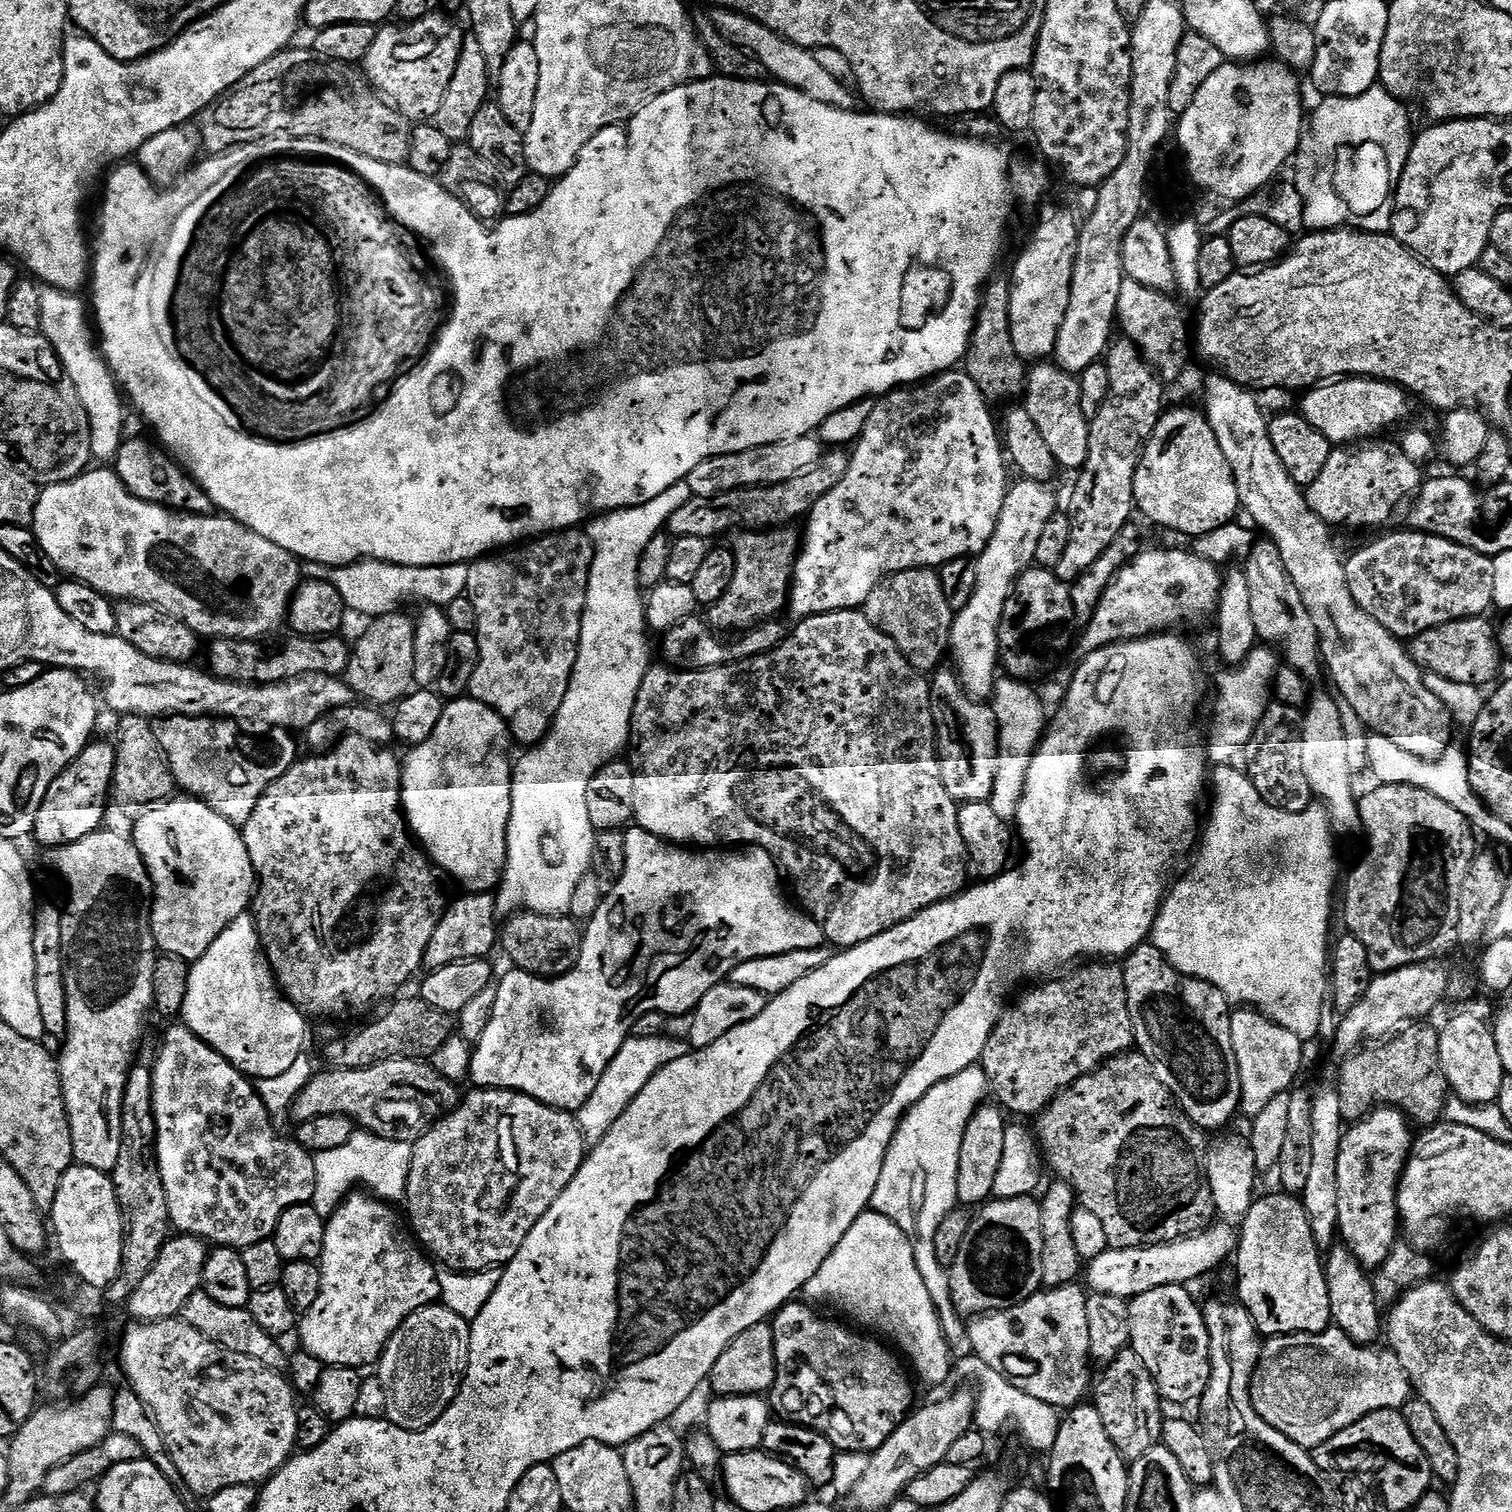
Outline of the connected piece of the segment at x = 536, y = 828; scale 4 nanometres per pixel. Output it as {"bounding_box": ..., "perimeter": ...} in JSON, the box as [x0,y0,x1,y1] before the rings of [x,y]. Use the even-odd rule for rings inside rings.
{"bounding_box":[496,480,692,916],"perimeter":[[[683,480],[670,486],[670,490],[658,494],[658,498],[642,502],[642,506],[605,512],[597,515],[587,525],[586,531],[596,553],[588,575],[578,658],[574,662],[566,698],[562,698],[562,706],[552,728],[540,743],[527,749],[527,753],[520,760],[517,759],[513,767],[507,865],[496,896],[496,906],[501,913],[512,914],[521,906],[526,906],[527,911],[543,916],[565,915],[571,906],[576,887],[593,869],[598,833],[587,813],[586,789],[601,766],[609,760],[617,759],[625,751],[638,686],[642,686],[642,678],[650,667],[649,633],[644,623],[644,600],[638,582],[638,562],[642,558],[642,550],[646,550],[646,542],[661,535],[668,527],[670,514],[674,514],[678,506],[686,506],[686,502],[690,502],[692,497],[688,481]]]}

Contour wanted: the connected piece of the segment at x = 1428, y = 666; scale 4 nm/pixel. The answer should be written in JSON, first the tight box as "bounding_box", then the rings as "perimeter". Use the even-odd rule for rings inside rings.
{"bounding_box":[1410,616,1502,688],"perimeter":[[[1478,616],[1446,622],[1418,634],[1410,641],[1410,653],[1421,672],[1438,674],[1438,678],[1450,678],[1450,682],[1462,682],[1475,688],[1490,683],[1499,674],[1502,661],[1497,629],[1494,624],[1492,628],[1488,618]]]}

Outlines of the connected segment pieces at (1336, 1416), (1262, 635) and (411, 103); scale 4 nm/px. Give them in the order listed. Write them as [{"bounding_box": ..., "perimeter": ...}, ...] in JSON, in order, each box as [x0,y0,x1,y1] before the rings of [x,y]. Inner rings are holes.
[{"bounding_box":[1250,1326,1414,1450],"perimeter":[[[1329,1326],[1325,1332],[1313,1336],[1303,1332],[1297,1336],[1265,1339],[1250,1386],[1250,1398],[1258,1418],[1262,1418],[1262,1422],[1266,1422],[1274,1430],[1286,1434],[1286,1438],[1290,1438],[1298,1446],[1311,1450],[1334,1438],[1334,1434],[1346,1430],[1346,1426],[1354,1426],[1354,1422],[1378,1410],[1403,1409],[1414,1389],[1396,1356],[1390,1350],[1381,1348],[1356,1344],[1335,1326]]]},{"bounding_box":[1242,538,1322,682],"perimeter":[[[1260,538],[1248,551],[1246,563],[1242,570],[1246,574],[1246,586],[1250,586],[1250,614],[1257,637],[1265,645],[1279,649],[1282,656],[1284,651],[1287,667],[1301,672],[1310,682],[1316,682],[1320,672],[1322,676],[1320,636],[1302,602],[1302,594],[1298,594],[1298,586],[1294,586],[1290,574],[1286,574],[1286,566],[1282,566],[1282,554],[1278,554],[1272,540]]]},{"bounding_box":[362,15,465,122],"perimeter":[[[440,15],[381,27],[362,61],[362,71],[369,84],[409,122],[435,121],[450,78],[454,78],[460,49],[464,47],[465,29]]]}]

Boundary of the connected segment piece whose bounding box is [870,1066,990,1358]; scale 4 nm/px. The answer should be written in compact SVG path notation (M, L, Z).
M980 1066L962 1070L931 1088L901 1120L886 1158L882 1162L882 1174L878 1174L878 1186L874 1190L870 1205L871 1211L890 1218L890 1222L897 1224L911 1240L918 1274L922 1274L922 1282L926 1282L926 1290L930 1293L930 1302L938 1314L938 1322L942 1326L948 1351L956 1358L965 1355L968 1324L965 1317L956 1311L952 1301L948 1269L938 1262L934 1254L934 1234L938 1234L938 1226L942 1226L942 1218L946 1218L946 1214L950 1214L953 1208L957 1207L958 1154L962 1150L962 1134L966 1134L966 1126L970 1118L975 1114L976 1109L985 1103L989 1092L988 1079L983 1067Z

